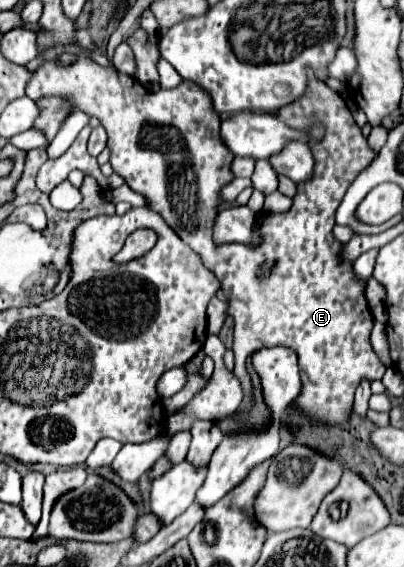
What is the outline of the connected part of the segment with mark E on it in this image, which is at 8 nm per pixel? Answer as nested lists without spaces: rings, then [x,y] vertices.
[[[87,54],[75,56],[77,60],[67,66],[57,64],[57,58],[45,60],[45,64],[41,64],[27,82],[25,94],[31,100],[39,100],[51,94],[67,96],[77,110],[83,110],[101,120],[109,134],[107,148],[111,150],[109,164],[113,166],[113,172],[119,174],[133,192],[141,194],[147,202],[147,208],[157,212],[175,230],[175,234],[201,256],[203,264],[219,278],[221,288],[229,298],[229,314],[235,318],[235,364],[245,364],[245,358],[251,352],[261,350],[265,346],[287,344],[289,348],[295,348],[299,356],[303,392],[293,404],[313,418],[331,424],[343,422],[345,416],[353,410],[353,396],[361,378],[369,376],[369,380],[381,380],[381,376],[385,374],[385,368],[369,342],[373,316],[365,300],[365,284],[353,278],[351,264],[339,260],[341,242],[337,242],[331,232],[335,226],[333,216],[343,200],[343,194],[357,178],[361,168],[369,166],[369,160],[377,156],[367,146],[367,138],[363,138],[361,128],[355,124],[347,104],[335,90],[317,80],[317,76],[309,76],[309,90],[299,100],[293,100],[291,104],[283,106],[277,114],[281,116],[281,120],[285,120],[285,124],[295,128],[307,128],[309,120],[321,120],[327,126],[325,138],[321,142],[311,144],[311,152],[315,158],[313,180],[309,180],[309,184],[297,186],[297,196],[293,198],[293,206],[289,212],[265,214],[257,220],[255,226],[265,238],[259,248],[249,248],[241,244],[215,244],[213,224],[221,206],[221,188],[234,179],[230,170],[234,155],[221,140],[221,116],[213,110],[213,100],[209,92],[205,92],[195,82],[187,80],[183,80],[181,86],[173,90],[161,88],[159,92],[149,92],[137,78],[121,74],[111,66],[99,66]]]

